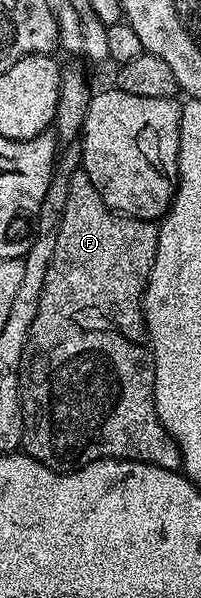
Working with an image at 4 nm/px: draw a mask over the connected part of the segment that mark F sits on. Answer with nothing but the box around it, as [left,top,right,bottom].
[19,170,182,472]

